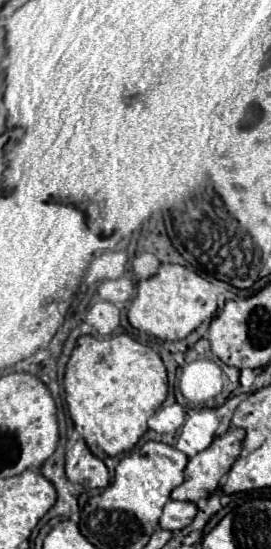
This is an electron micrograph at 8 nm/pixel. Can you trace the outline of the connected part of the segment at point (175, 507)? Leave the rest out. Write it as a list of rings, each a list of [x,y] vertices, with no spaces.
[[[168,501],[160,517],[159,525],[162,529],[178,531],[190,525],[196,513],[198,513],[198,505],[192,501]]]

